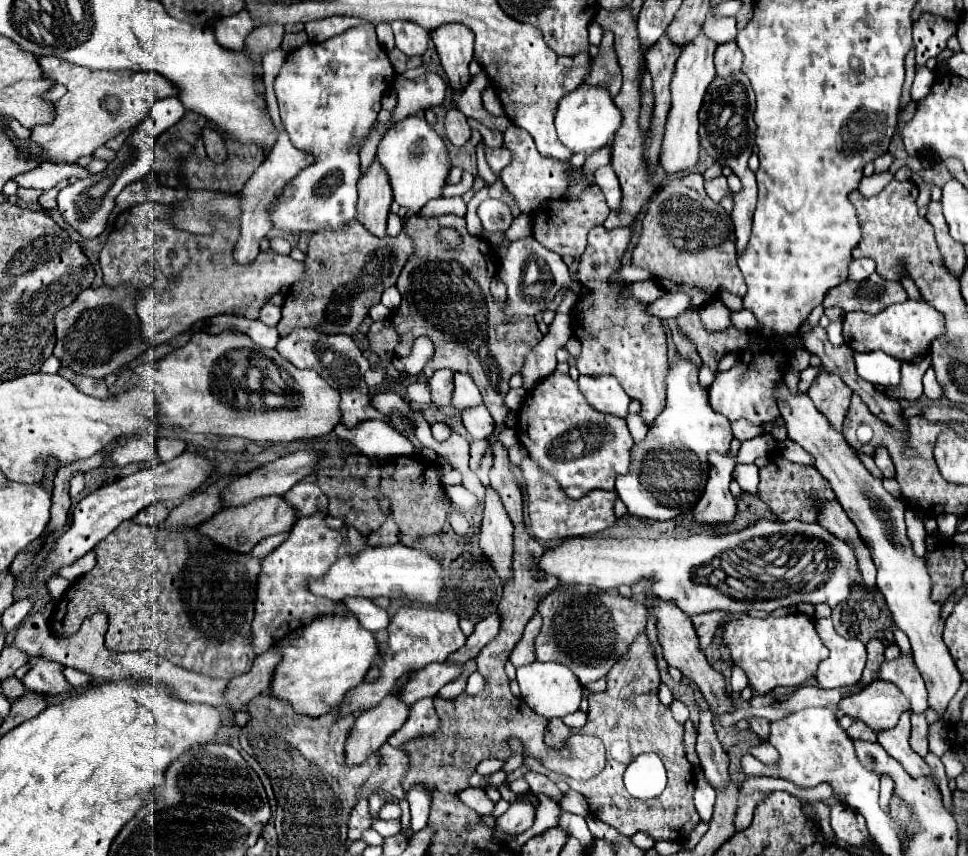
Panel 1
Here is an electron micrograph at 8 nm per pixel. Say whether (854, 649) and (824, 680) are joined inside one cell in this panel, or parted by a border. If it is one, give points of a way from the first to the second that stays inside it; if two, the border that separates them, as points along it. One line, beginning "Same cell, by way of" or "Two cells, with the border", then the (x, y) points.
Same cell, by way of (825, 681)

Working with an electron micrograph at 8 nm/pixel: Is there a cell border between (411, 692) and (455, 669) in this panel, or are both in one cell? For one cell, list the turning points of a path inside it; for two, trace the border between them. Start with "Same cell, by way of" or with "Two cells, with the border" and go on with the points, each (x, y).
Same cell, by way of (435, 687)

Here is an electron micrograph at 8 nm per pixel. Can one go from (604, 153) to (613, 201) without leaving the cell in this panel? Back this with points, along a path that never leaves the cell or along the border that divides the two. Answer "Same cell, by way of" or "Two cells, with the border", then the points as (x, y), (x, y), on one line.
Two cells, with the border (590, 179), (594, 176), (594, 173), (601, 166), (611, 163)

